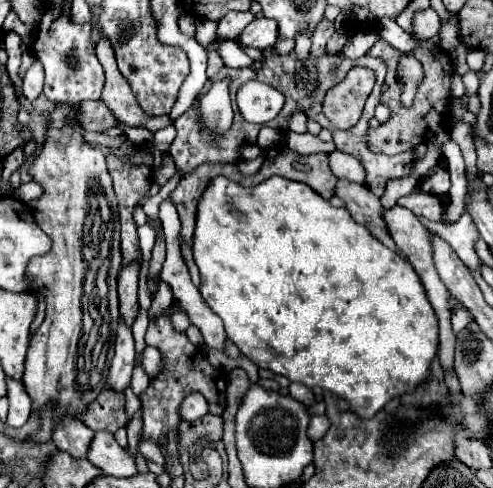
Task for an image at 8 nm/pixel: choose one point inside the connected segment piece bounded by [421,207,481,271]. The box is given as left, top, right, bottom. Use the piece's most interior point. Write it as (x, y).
(462, 235)

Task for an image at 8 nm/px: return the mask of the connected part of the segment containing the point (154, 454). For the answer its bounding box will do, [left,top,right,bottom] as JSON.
[137,441,163,465]

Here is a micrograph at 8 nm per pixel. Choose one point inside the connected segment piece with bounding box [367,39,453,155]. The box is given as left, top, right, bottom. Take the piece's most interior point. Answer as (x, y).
(409, 126)

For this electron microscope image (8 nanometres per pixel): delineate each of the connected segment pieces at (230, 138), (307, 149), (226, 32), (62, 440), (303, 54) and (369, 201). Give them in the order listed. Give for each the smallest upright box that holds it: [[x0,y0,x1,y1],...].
[[169,105,263,177],[285,131,335,155],[217,11,255,39],[51,417,95,457],[295,37,311,65],[335,179,399,253]]

